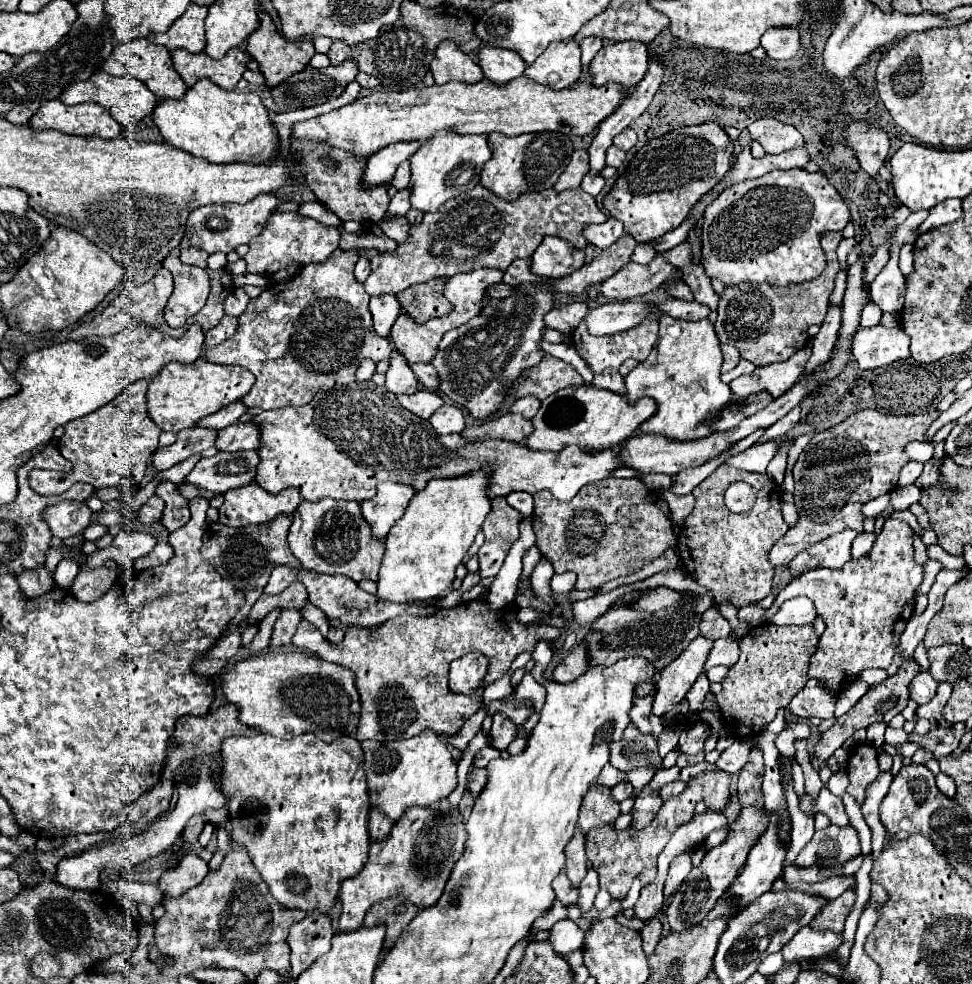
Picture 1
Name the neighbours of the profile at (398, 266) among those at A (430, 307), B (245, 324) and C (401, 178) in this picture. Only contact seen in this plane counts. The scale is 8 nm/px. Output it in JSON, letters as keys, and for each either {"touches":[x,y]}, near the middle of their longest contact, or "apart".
{"A":{"touches":[420,283]},"B":{"touches":[365,290]},"C":"apart"}

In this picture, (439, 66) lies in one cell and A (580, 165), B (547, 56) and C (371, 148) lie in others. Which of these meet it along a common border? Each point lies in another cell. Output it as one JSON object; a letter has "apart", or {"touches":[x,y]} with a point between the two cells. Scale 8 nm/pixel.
{"A":"apart","B":"apart","C":{"touches":[459,81]}}

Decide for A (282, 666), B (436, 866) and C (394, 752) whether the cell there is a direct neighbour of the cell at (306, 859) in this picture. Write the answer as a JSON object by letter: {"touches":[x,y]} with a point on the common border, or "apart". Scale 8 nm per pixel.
{"A":{"touches":[304,733]},"B":{"touches":[356,873]},"C":{"touches":[365,776]}}

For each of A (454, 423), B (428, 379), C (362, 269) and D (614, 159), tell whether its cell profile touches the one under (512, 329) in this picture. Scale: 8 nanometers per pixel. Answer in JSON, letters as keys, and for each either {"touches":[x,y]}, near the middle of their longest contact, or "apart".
{"A":{"touches":[454,402]},"B":{"touches":[438,376]},"C":"apart","D":"apart"}

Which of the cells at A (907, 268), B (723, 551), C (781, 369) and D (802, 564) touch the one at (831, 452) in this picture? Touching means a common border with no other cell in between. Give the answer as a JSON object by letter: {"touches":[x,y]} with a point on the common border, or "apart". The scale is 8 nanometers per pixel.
{"A":"apart","B":{"touches":[778,539]},"C":"apart","D":{"touches":[820,541]}}

